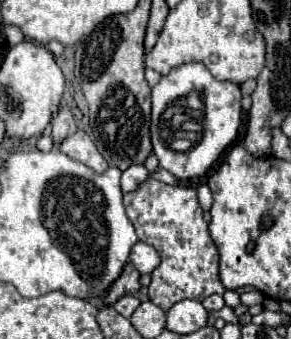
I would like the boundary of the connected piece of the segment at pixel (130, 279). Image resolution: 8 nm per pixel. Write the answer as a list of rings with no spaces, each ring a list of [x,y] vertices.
[[[129,262],[129,264],[123,268],[119,280],[111,286],[109,294],[105,296],[105,302],[107,302],[107,304],[115,304],[115,302],[117,302],[121,296],[125,296],[125,294],[137,294],[137,292],[141,290],[139,278],[141,278],[139,270]]]

